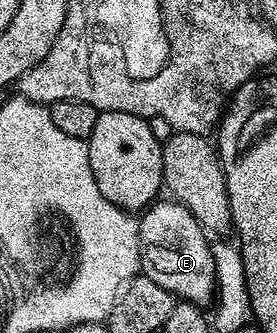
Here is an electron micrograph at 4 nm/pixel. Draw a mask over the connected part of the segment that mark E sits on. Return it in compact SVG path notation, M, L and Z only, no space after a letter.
M166 199L152 203L139 220L138 258L142 275L157 282L157 286L165 286L165 290L169 290L180 301L210 305L216 295L216 284L208 233L184 204Z

